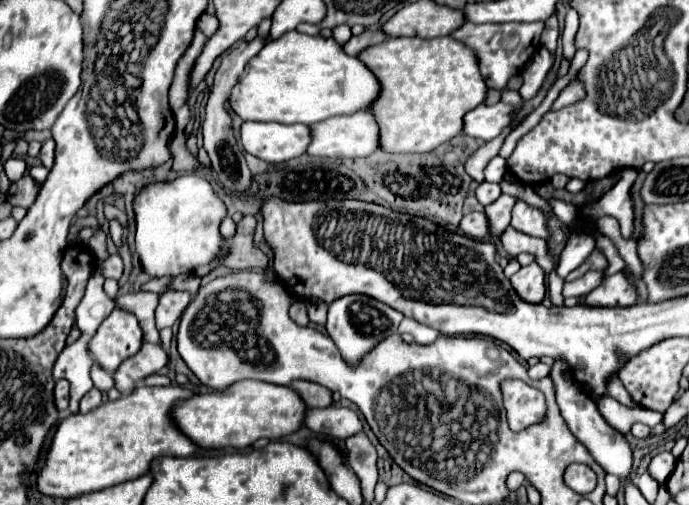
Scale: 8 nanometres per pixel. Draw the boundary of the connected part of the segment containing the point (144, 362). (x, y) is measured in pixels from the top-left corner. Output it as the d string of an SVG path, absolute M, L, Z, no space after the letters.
M143 342L141 350L135 356L127 358L113 374L115 388L121 394L129 394L129 392L133 392L133 388L137 388L137 382L159 372L165 364L167 364L167 354L165 354L163 346Z

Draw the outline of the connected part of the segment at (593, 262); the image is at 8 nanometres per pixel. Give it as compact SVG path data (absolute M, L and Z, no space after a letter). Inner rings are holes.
M593 250L593 254L589 256L589 260L587 262L583 262L579 268L575 268L571 274L568 275L567 281L577 280L577 278L581 278L585 272L589 272L589 270L605 270L607 268L607 260L605 260L605 256L599 252L599 250Z

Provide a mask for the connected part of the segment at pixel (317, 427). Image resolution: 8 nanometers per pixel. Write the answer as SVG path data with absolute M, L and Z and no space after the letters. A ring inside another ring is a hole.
M311 408L307 410L305 424L315 432L323 436L331 436L337 440L347 440L363 430L363 424L359 416L349 408Z

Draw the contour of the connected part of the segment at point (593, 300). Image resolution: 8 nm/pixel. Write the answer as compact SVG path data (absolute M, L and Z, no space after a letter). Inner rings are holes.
M617 272L605 279L585 297L590 306L615 307L637 304L637 290L629 284L623 272Z

